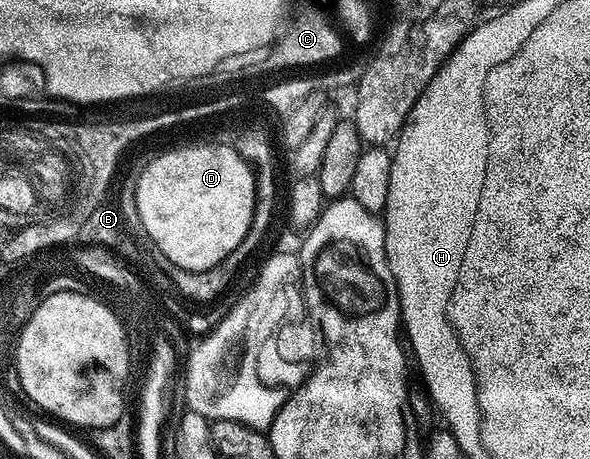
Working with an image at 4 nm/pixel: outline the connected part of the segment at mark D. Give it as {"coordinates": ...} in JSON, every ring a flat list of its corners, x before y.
{"coordinates":[[172,147,169,152,160,151,155,154,155,164,151,164,151,168,147,168,147,176,143,176,143,180,139,183,139,208,141,209,141,219,147,220,145,230,148,232,149,238,161,248,161,253,165,254,169,261,180,268,194,272,209,270,209,266,217,266,217,262,221,262,230,252,237,250,241,238,245,238,251,225,255,202,255,174,251,171,250,166,243,161,241,154,233,148,195,148,184,152,182,149]]}

